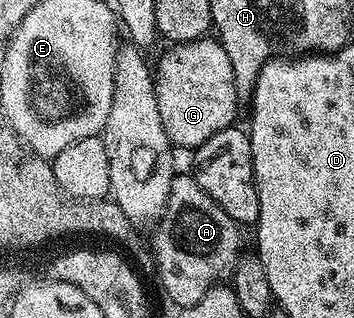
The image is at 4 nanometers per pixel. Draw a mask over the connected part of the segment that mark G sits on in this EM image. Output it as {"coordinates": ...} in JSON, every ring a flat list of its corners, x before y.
{"coordinates":[[214,38,170,44,167,49,154,72,160,122,164,122,164,130,175,149,193,150,208,142,212,134,220,134,220,130,235,123,240,97,232,74,232,62,228,62,224,46]]}

